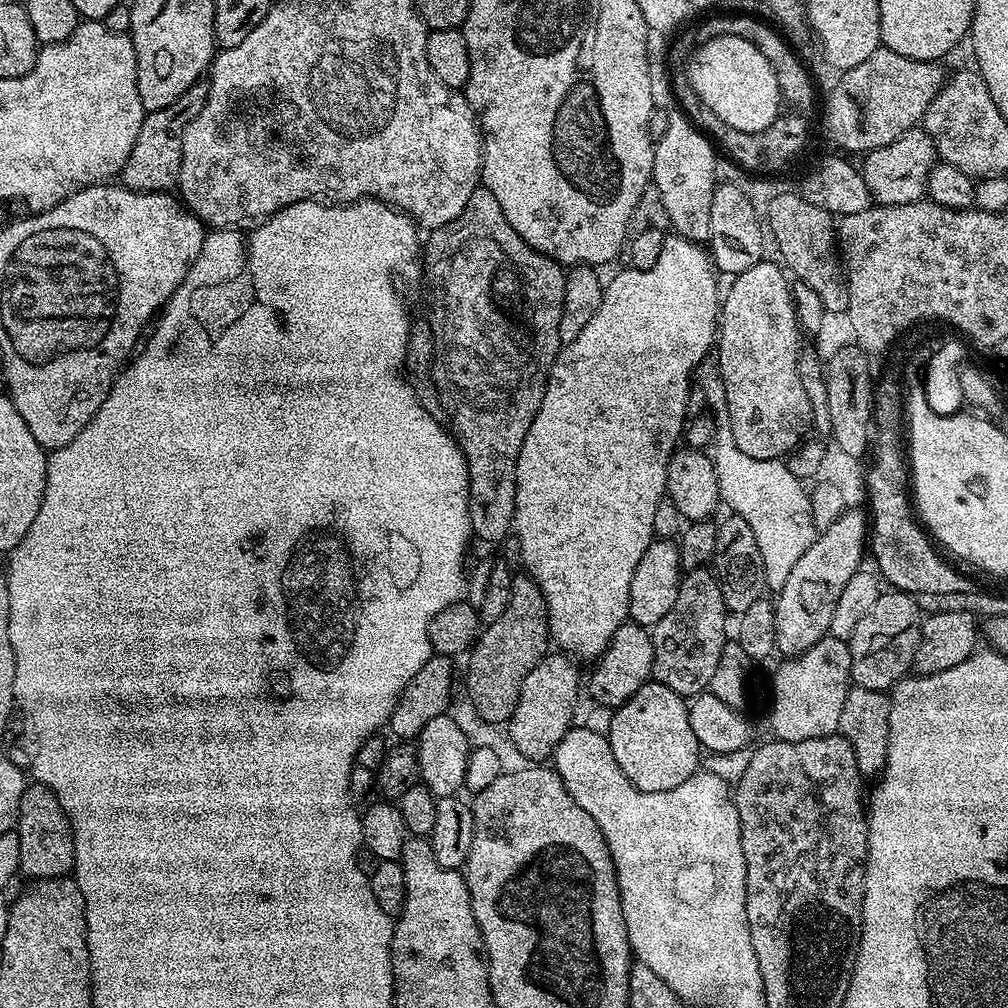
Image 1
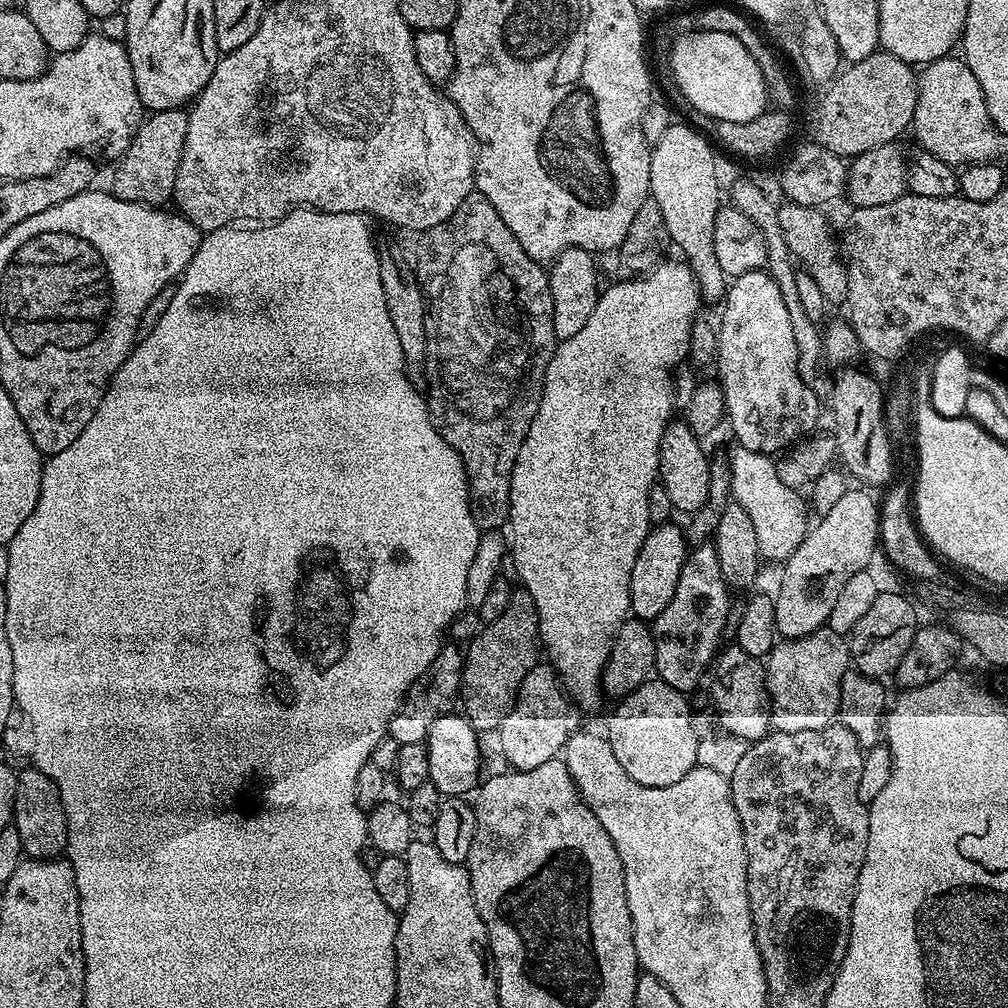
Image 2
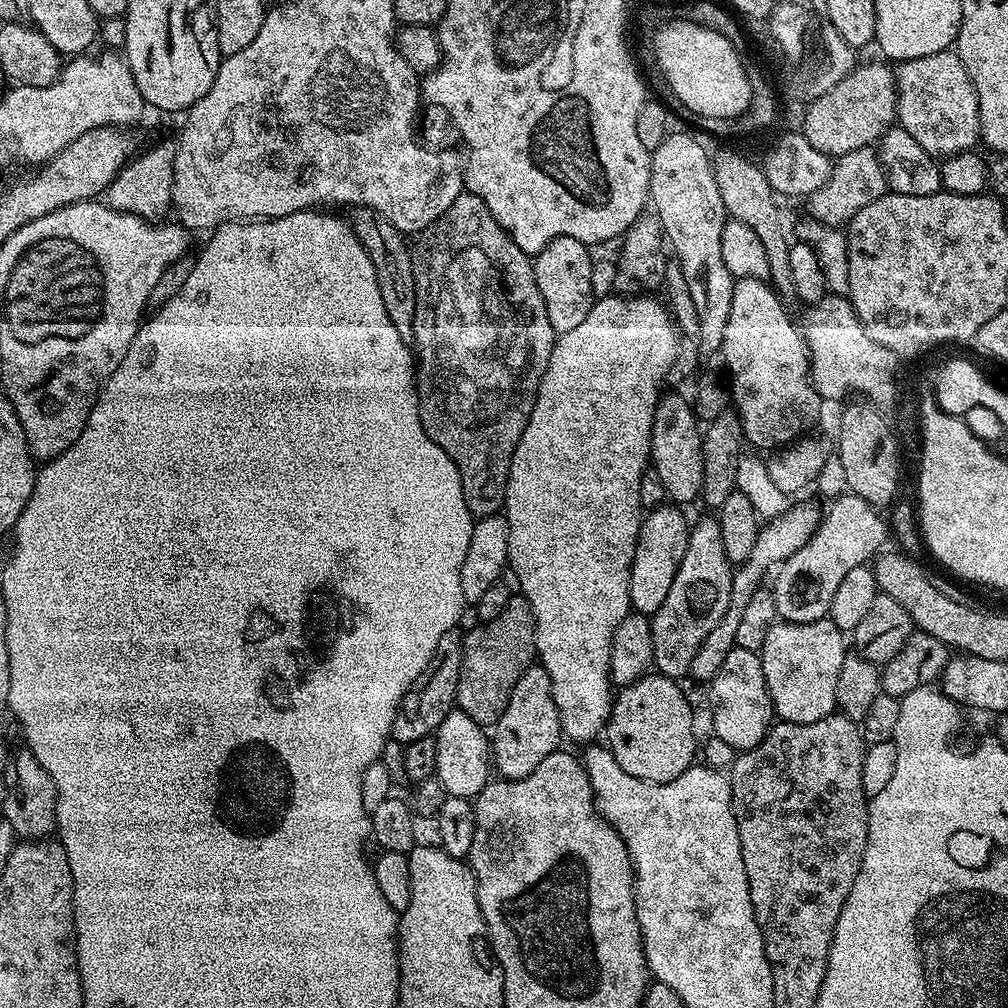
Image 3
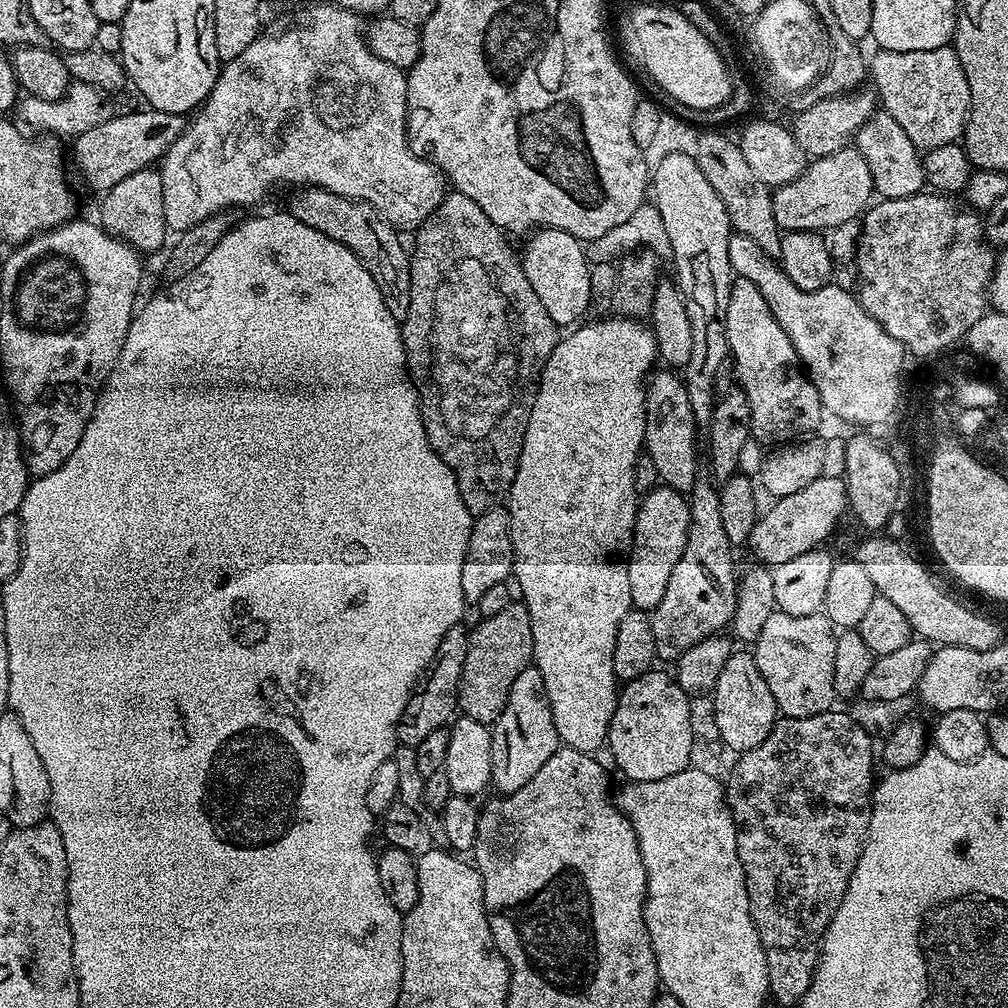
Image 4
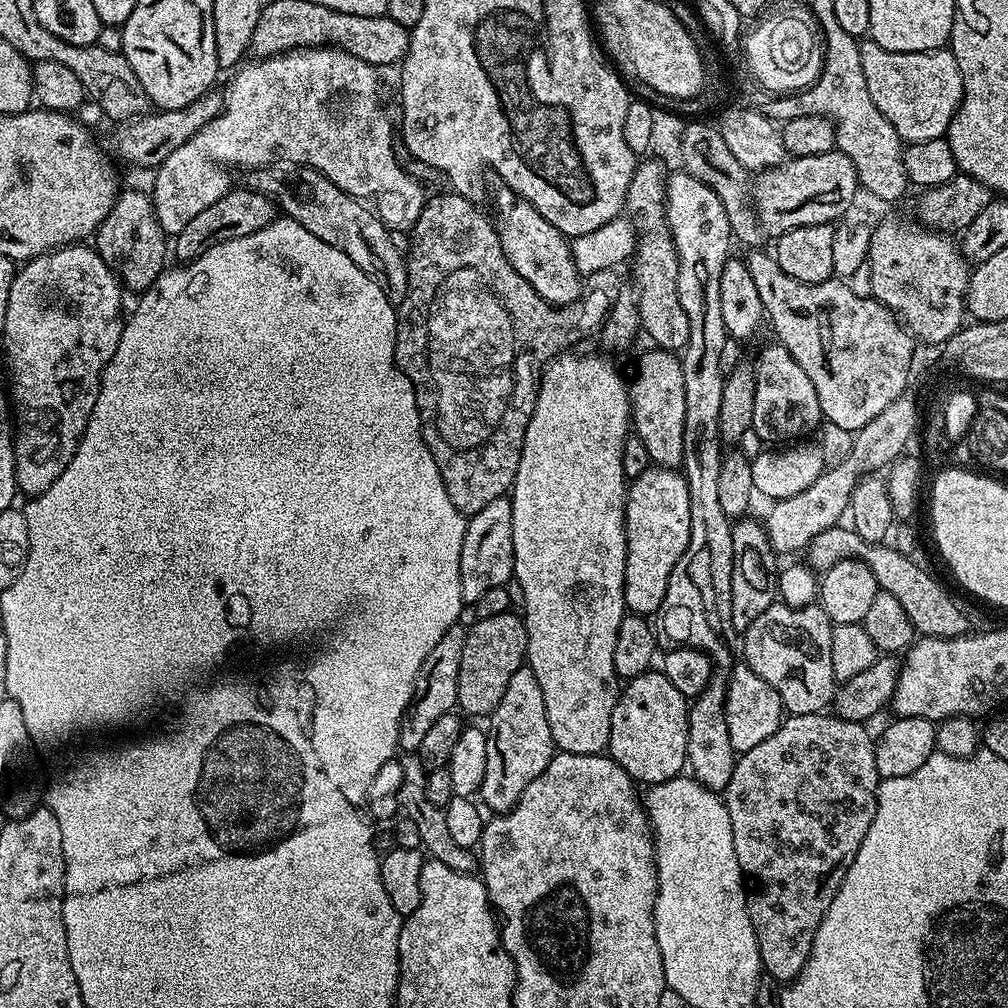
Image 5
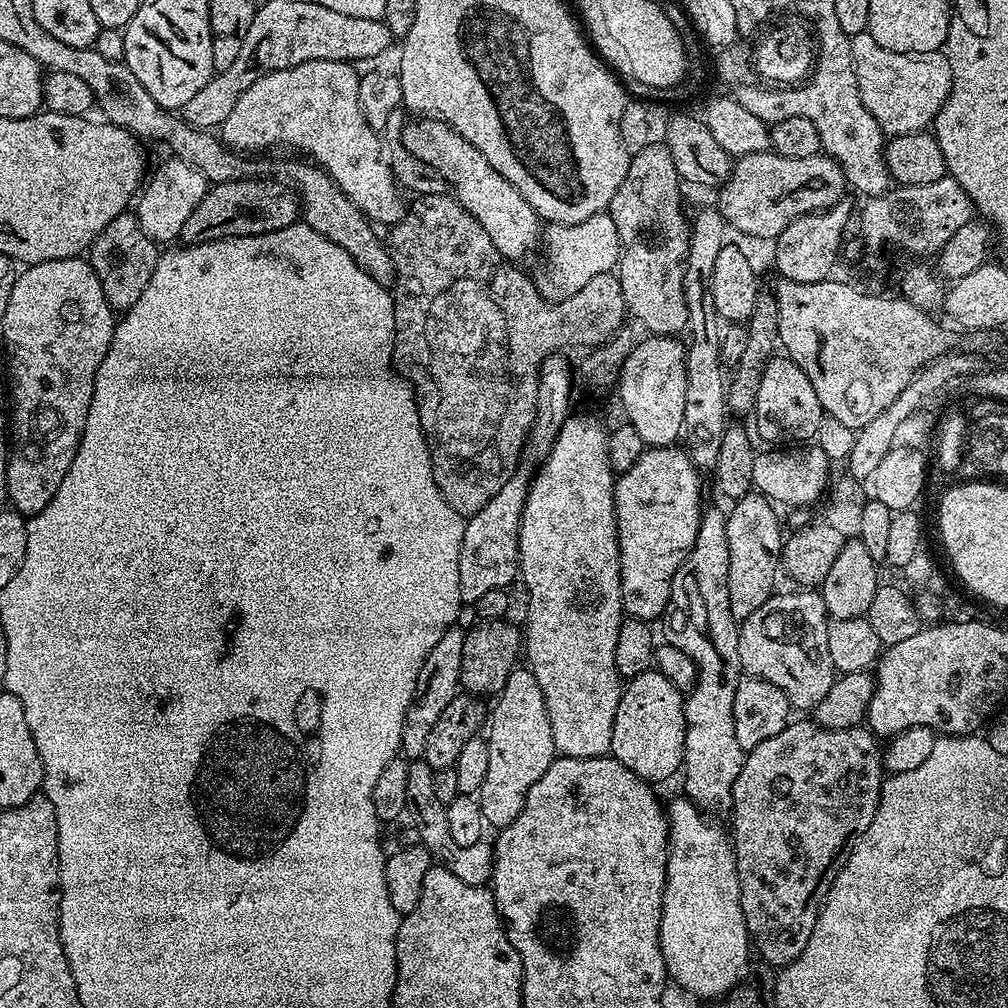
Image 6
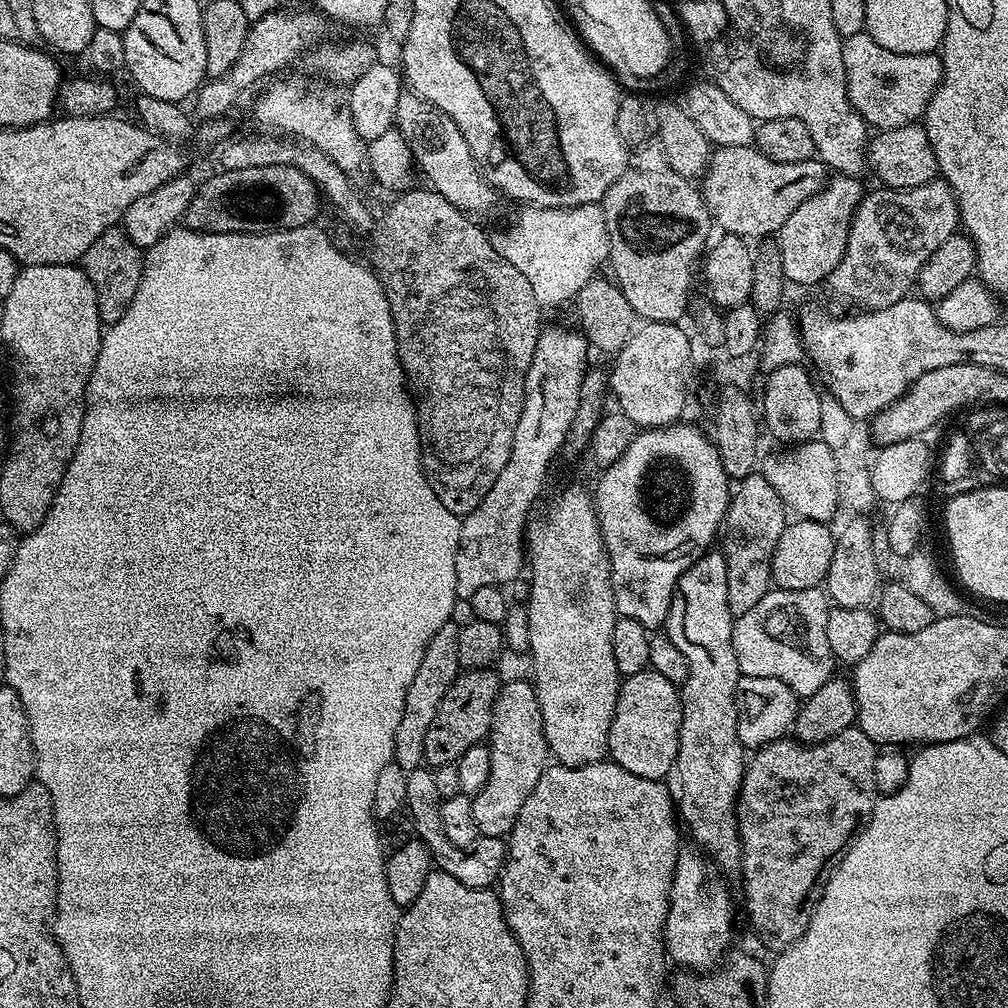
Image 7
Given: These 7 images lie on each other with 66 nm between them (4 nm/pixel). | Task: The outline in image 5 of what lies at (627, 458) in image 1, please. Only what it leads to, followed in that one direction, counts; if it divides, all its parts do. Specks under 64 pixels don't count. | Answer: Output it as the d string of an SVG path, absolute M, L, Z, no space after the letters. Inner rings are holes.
M564 350L551 357L540 373L540 386L536 390L534 414L526 426L524 449L518 462L516 477L510 489L512 502L512 525L514 526L514 580L520 583L520 592L524 595L522 615L528 635L527 667L534 670L538 686L542 686L542 702L546 702L546 718L550 722L550 734L553 745L561 752L570 754L603 753L610 738L610 718L618 695L618 677L614 670L614 638L618 638L618 626L626 614L624 607L624 575L626 574L626 526L624 511L628 501L629 481L624 475L624 448L628 444L632 423L632 397L630 384L624 376L607 360L607 355L596 352L584 352L579 356L576 350Z

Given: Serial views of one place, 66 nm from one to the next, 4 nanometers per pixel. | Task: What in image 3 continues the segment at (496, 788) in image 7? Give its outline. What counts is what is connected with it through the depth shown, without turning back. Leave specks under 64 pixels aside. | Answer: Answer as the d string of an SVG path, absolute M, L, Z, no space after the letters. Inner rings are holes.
M539 666L527 668L518 678L514 690L510 694L510 702L502 714L502 718L494 725L494 731L490 736L490 756L494 761L501 777L506 780L526 778L542 758L546 758L551 752L557 751L561 743L560 719L558 710L554 706L554 698L550 690L550 674Z

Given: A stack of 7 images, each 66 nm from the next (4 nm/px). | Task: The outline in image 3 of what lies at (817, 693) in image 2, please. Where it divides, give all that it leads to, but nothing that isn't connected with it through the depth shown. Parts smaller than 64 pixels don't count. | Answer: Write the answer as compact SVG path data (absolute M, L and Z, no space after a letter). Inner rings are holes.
M827 618L815 620L809 624L790 624L777 622L766 634L766 642L760 647L762 674L766 674L766 686L770 690L773 713L785 724L809 724L833 715L837 711L836 691L838 690L838 673L846 655L844 649L845 633Z

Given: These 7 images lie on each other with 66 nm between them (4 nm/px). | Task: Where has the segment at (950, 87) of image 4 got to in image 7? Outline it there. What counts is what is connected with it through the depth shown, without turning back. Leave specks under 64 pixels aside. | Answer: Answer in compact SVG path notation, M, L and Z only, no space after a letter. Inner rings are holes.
M867 31L843 37L842 62L846 72L846 90L854 110L872 130L915 124L921 119L944 71L936 52L903 56L886 50L868 36Z

